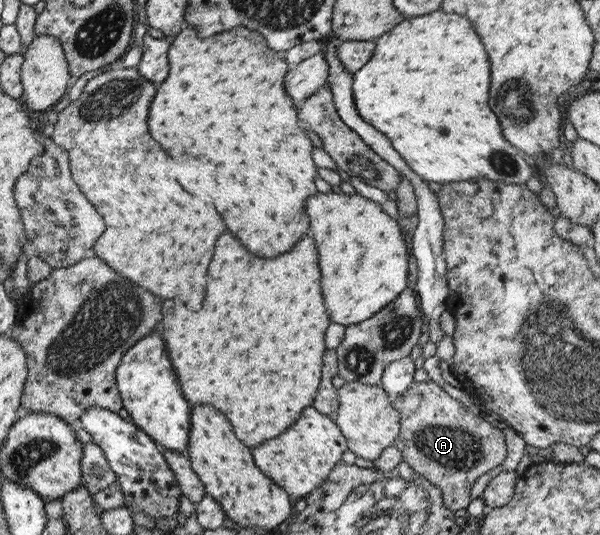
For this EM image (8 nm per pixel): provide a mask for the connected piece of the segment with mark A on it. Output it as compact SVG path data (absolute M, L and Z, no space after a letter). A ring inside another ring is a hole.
M413 380L402 395L392 399L391 406L399 416L400 429L393 446L401 453L401 462L439 490L446 508L466 508L474 481L506 458L501 430L468 412L430 380Z

